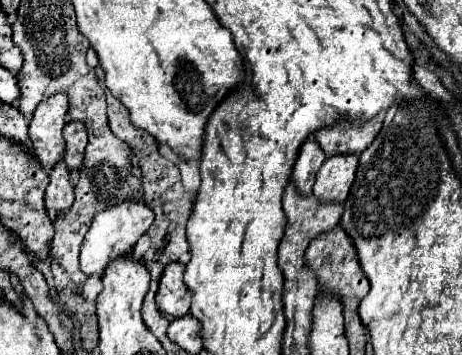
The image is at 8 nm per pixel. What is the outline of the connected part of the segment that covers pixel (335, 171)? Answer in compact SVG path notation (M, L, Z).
M356 155L328 157L316 175L314 197L322 203L344 203L354 183L356 167Z

